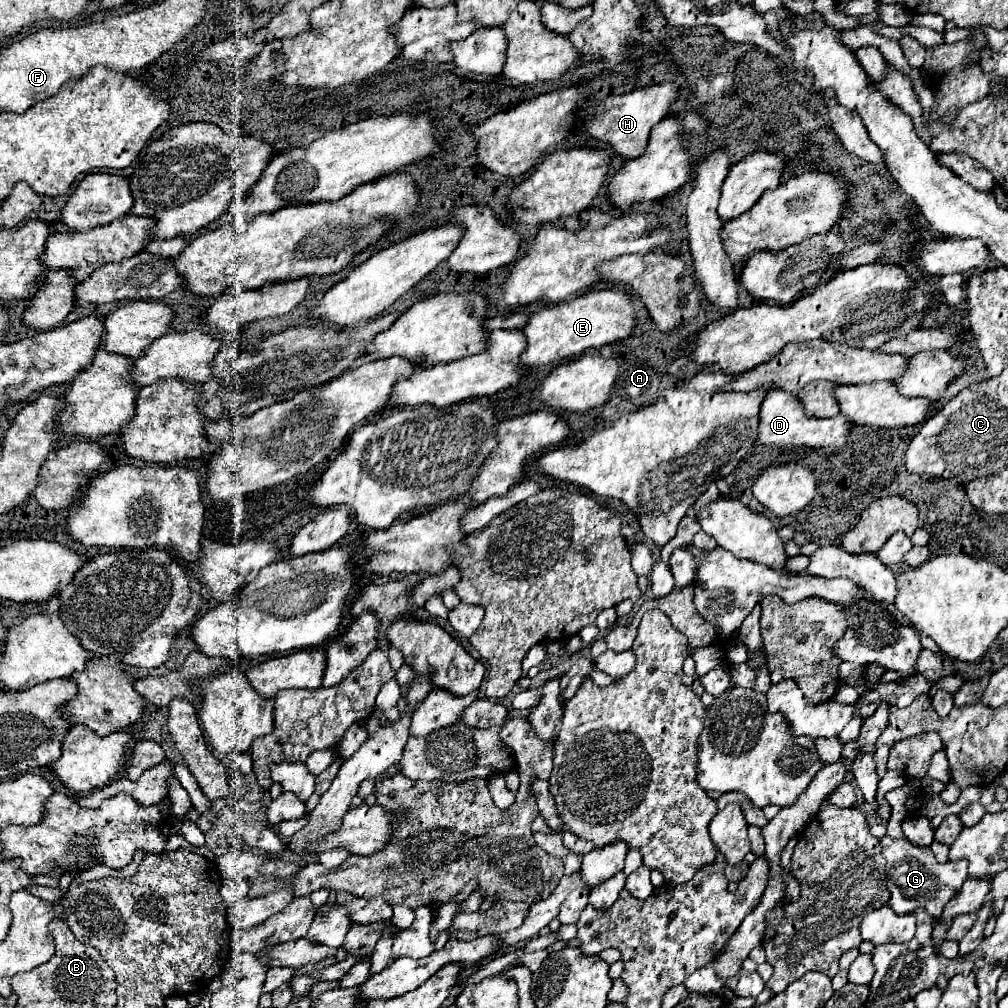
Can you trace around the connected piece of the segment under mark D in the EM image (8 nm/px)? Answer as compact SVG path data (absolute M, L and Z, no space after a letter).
M777 388L769 390L763 398L759 412L759 436L757 442L765 446L809 446L809 448L833 448L843 452L847 444L847 436L851 432L851 422L841 414L833 418L809 418L801 408L801 402L789 392L781 392Z

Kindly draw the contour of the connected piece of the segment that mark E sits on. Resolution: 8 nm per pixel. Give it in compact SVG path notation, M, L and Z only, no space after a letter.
M617 288L589 290L569 302L537 310L521 330L527 338L521 366L543 366L555 360L579 356L587 348L599 348L617 340L625 340L633 330L633 302Z

